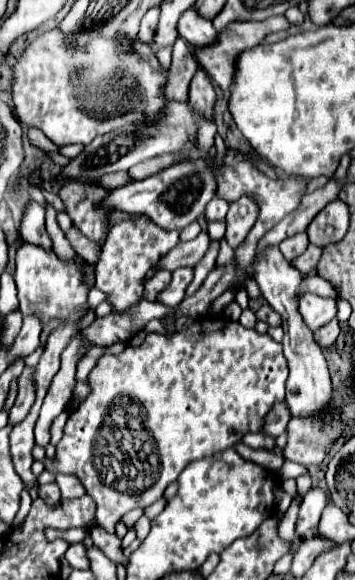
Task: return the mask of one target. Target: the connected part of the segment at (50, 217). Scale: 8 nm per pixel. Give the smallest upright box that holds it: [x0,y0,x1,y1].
[45,201,79,262]

